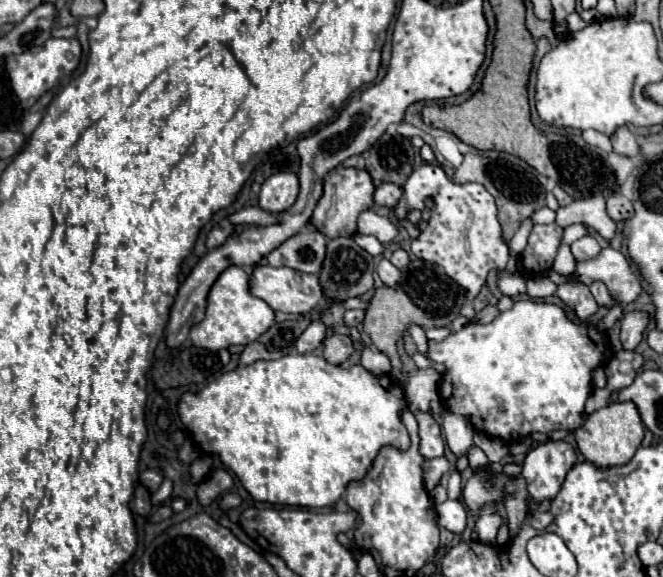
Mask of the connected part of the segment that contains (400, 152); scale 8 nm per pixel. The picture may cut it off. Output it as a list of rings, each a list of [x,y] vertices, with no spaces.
[[[385,132],[367,152],[353,156],[345,166],[367,170],[375,180],[391,182],[403,190],[413,172],[413,146],[399,132]]]

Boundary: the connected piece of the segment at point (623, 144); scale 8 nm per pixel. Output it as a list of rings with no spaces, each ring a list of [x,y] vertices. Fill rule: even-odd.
[[[625,126],[619,128],[619,130],[611,136],[611,140],[613,140],[613,150],[615,150],[615,152],[625,154],[625,156],[629,156],[629,158],[635,158],[635,156],[637,156],[637,152],[639,152],[637,140],[635,140],[635,136],[633,136]]]

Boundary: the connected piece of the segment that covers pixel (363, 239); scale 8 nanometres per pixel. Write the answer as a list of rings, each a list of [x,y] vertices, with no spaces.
[[[355,234],[353,236],[353,240],[365,250],[365,252],[369,252],[371,256],[379,256],[381,252],[383,252],[383,244],[377,240],[377,238],[373,238],[373,236],[363,236],[363,234]]]

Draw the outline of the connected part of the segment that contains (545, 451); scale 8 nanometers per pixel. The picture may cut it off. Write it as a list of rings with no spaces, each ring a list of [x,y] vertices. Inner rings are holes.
[[[547,440],[543,444],[533,446],[521,466],[521,476],[527,484],[527,502],[537,506],[541,502],[553,500],[567,472],[575,466],[577,452],[565,440]]]

